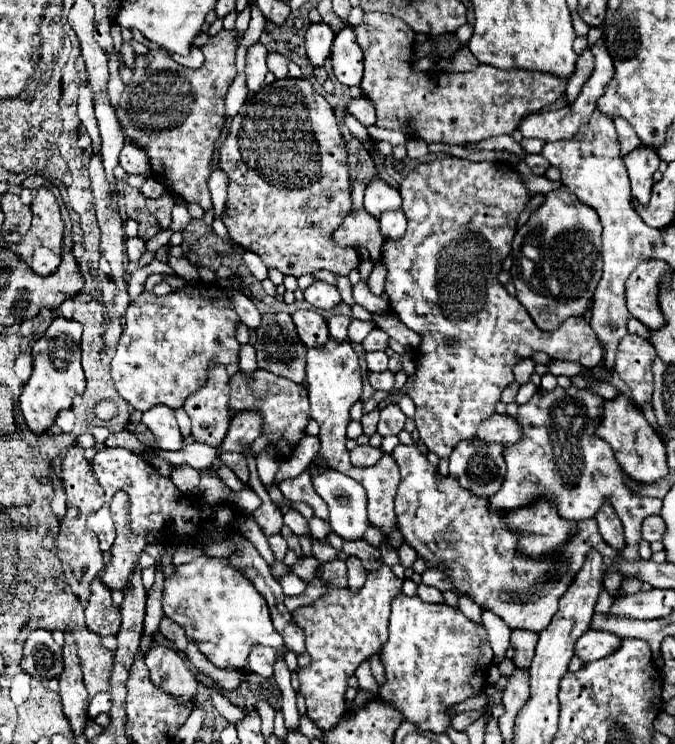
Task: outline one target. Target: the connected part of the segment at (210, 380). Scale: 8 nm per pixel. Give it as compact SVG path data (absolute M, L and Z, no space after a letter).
M211 364L207 368L205 384L193 392L183 408L191 418L191 436L197 442L219 446L227 434L227 382L229 374L223 364Z

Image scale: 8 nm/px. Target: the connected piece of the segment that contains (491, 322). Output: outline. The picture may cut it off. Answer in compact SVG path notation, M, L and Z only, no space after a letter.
M443 158L443 160L433 160L433 162L423 162L417 168L413 168L407 178L401 182L399 188L401 196L403 196L403 212L407 216L407 232L399 242L385 242L381 246L381 260L387 266L387 280L385 280L385 292L389 296L389 306L391 310L397 314L397 318L411 330L419 332L423 336L421 346L417 350L417 372L415 372L415 384L409 390L409 398L415 402L417 410L415 410L415 424L421 436L421 442L429 448L429 452L435 452L439 458L449 458L453 448L461 442L461 440L475 440L477 438L477 430L481 426L481 422L489 416L495 414L495 404L501 400L501 392L515 380L513 378L513 368L519 360L529 358L533 352L547 352L551 358L555 360L569 360L569 362L577 362L585 368L595 368L597 364L601 364L603 360L603 346L599 344L595 330L589 326L589 322L585 322L585 318L567 318L557 330L553 332L543 332L535 326L535 322L531 320L531 316L527 314L527 310L523 310L521 302L513 296L507 294L505 286L497 280L499 272L501 272L501 264L507 258L507 254L511 252L511 242L513 242L513 234L515 234L515 224L519 214L523 212L523 208L529 204L531 200L531 192L527 190L523 176L513 168L513 166L505 166L499 162L471 162L471 160L463 160L463 158Z

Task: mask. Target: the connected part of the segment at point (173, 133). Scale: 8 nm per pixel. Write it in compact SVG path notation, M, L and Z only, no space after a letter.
M251 6L241 12L235 30L221 30L203 44L205 62L201 68L191 70L177 64L167 50L149 50L147 56L137 56L133 80L127 86L117 106L117 118L125 128L125 134L141 148L147 148L151 158L153 176L167 186L169 192L183 196L187 202L197 202L205 210L211 210L211 192L207 178L211 174L211 154L215 140L221 134L223 124L223 100L235 70L235 34L247 30L251 18Z

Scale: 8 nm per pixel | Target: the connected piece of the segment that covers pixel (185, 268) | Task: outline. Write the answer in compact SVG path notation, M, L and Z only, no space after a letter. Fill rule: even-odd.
M169 256L169 266L171 266L181 278L185 278L187 282L197 282L197 280L199 280L199 272L197 272L197 268L195 268L189 260L177 260L177 258L171 258L171 256Z

